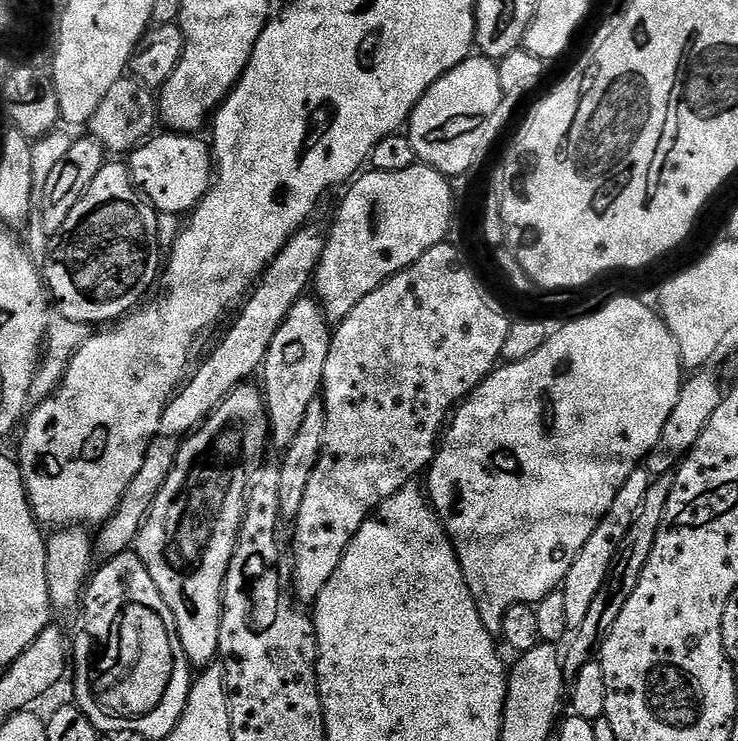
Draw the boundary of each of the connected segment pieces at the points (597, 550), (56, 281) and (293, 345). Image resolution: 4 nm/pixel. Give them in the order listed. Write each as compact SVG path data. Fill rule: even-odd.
M641 466L626 478L622 490L618 490L618 495L614 497L614 502L610 502L610 510L596 523L596 529L586 538L586 546L580 548L578 558L574 558L574 566L570 566L568 577L564 580L562 591L566 598L566 622L569 629L575 630L582 626L582 621L586 619L586 614L590 614L590 605L594 603L594 597L598 590L602 590L602 582L606 582L606 574L610 570L610 562L622 542L626 538L626 533L630 531L630 526L634 526L634 518L642 510L646 502L646 490L650 490L654 477L648 473L647 467Z
M105 162L102 170L98 170L98 178L90 182L86 194L82 194L78 206L70 210L70 218L66 218L62 230L55 233L53 240L56 241L48 252L48 261L42 264L42 275L55 311L70 322L85 326L104 326L109 322L119 321L145 299L143 296L151 290L155 280L157 283L162 272L160 216L144 199L124 162Z
M308 294L294 302L290 314L286 314L282 326L278 326L278 334L274 334L274 342L270 342L262 369L262 391L264 403L268 405L268 431L273 449L283 450L294 442L310 402L321 395L332 333L319 300Z

